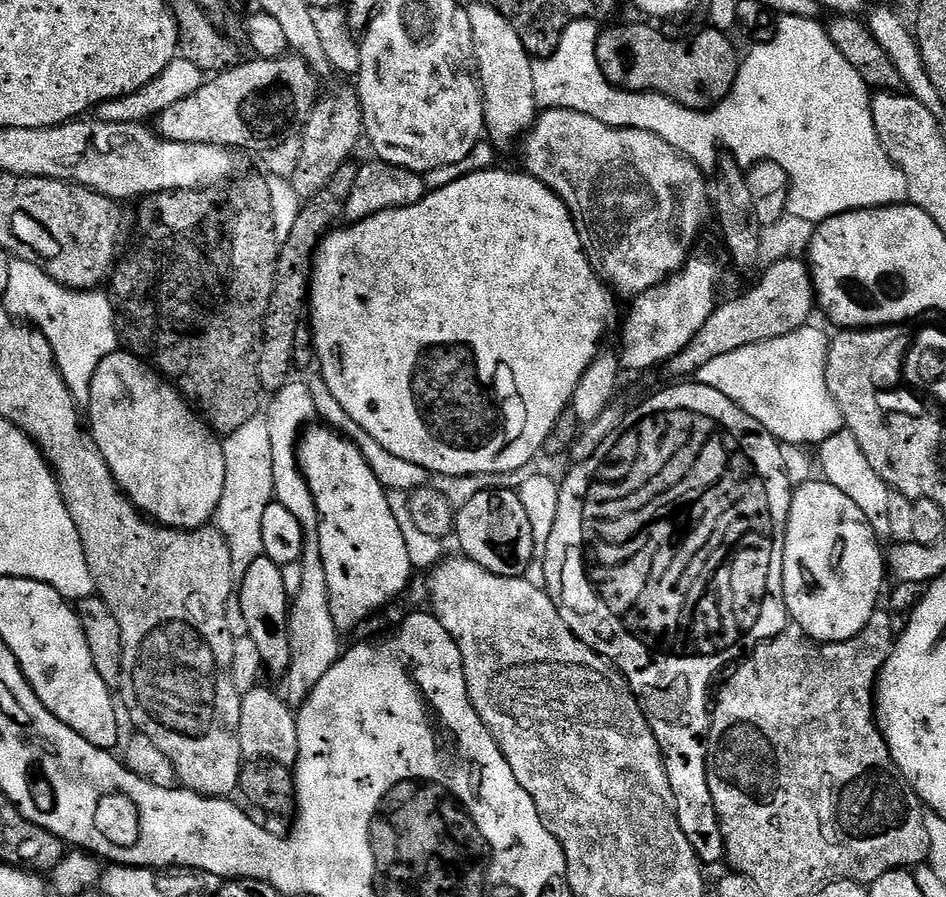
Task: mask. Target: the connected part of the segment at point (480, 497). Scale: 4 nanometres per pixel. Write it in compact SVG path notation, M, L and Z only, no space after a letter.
M489 488L470 498L466 506L456 514L454 540L460 543L465 557L478 566L499 576L527 577L528 567L537 559L534 546L534 530L530 530L530 518L526 518L526 506L511 488Z

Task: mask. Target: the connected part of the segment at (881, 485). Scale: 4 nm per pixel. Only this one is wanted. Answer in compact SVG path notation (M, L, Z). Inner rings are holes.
M847 430L839 432L819 444L818 452L820 452L818 468L819 471L820 468L824 471L823 479L838 490L842 490L842 494L846 494L846 498L850 498L850 502L854 502L854 506L858 506L858 510L866 514L877 537L890 537L890 489L885 480L878 478L878 473L875 472L874 466L870 466L866 454L862 454L862 446L858 446L858 438L854 438L854 434Z

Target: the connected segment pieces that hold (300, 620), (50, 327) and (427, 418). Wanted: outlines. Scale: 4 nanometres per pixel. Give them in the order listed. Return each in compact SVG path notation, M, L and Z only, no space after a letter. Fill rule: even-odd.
M289 379L286 386L282 386L267 401L266 415L270 426L270 451L274 458L274 500L275 503L286 506L304 531L304 555L299 561L302 566L302 586L294 594L290 604L288 629L292 638L290 648L292 661L288 667L288 675L283 677L282 695L288 701L288 707L298 710L304 705L309 694L322 682L326 670L334 666L334 662L340 659L342 647L340 639L342 633L334 622L334 614L330 614L330 594L326 586L326 570L322 566L322 554L320 543L316 537L316 531L320 525L320 519L316 513L316 499L312 497L308 489L308 483L304 480L304 474L300 471L298 459L298 445L302 433L317 419L314 398L310 398L310 386L303 380Z
M13 258L10 262L10 283L2 298L3 308L21 322L36 328L50 342L54 358L72 397L78 402L87 401L90 382L98 362L117 351L118 333L112 301L104 290L77 290L67 288L50 278L41 268L25 260Z
M503 166L487 168L484 172L475 172L458 178L458 182L450 182L450 186L442 186L429 191L424 200L414 206L386 210L365 220L357 220L347 226L337 227L321 240L320 247L316 250L316 261L312 267L310 289L310 327L316 347L316 364L319 375L324 377L326 386L330 386L330 394L334 394L334 398L338 398L338 402L345 408L346 414L350 414L350 418L354 418L354 422L358 422L358 426L362 426L362 430L366 430L366 434L370 434L370 438L374 438L382 446L386 446L386 450L390 450L390 454L394 454L398 458L406 458L406 462L414 462L414 466L422 466L430 474L502 474L504 471L516 470L541 455L543 443L551 434L559 415L571 405L574 390L578 386L578 382L582 382L582 374L586 374L590 362L602 351L603 344L600 343L603 342L604 335L608 332L608 323L612 320L611 295L613 296L613 293L610 291L609 285L605 284L600 275L592 269L592 263L588 261L588 255L585 254L582 246L582 238L574 226L570 210L562 202L562 198L558 198L558 194L554 194L554 190L550 190L545 184L538 182L538 178L529 176L523 170L507 172Z

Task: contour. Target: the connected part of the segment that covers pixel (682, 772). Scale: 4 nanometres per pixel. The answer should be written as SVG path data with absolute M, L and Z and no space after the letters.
M676 382L673 384L676 384L673 388L664 388L661 392L654 393L649 400L642 401L633 412L631 410L625 411L624 420L618 426L618 430L614 430L614 434L610 434L610 438L606 438L606 442L602 442L598 446L598 450L594 450L594 454L590 454L590 458L586 458L586 462L572 464L569 467L568 477L565 480L561 479L559 481L558 518L554 518L554 530L550 533L550 546L546 546L546 554L542 558L542 564L544 564L544 580L542 579L542 584L548 595L556 601L562 618L570 626L572 633L583 644L593 648L598 655L605 656L628 679L628 685L631 686L632 693L636 695L636 700L642 706L642 710L654 730L654 736L658 738L658 746L664 755L664 765L670 778L670 786L674 790L674 806L678 814L679 825L682 826L682 832L686 834L686 838L690 838L690 846L694 846L696 856L700 860L701 865L708 866L708 864L718 863L719 860L723 861L726 856L724 851L724 834L720 829L720 819L716 813L714 798L710 794L710 782L708 781L708 737L710 725L708 683L711 682L716 668L726 667L731 660L734 660L733 662L739 661L742 654L752 652L757 645L764 643L765 640L772 640L775 636L784 635L784 631L790 626L788 607L784 601L784 539L786 538L786 530L788 529L788 515L790 514L790 506L792 505L794 487L787 480L786 470L783 468L782 455L779 449L781 445L780 441L767 432L757 420L750 418L750 414L746 414L746 410L742 410L734 402L730 402L730 398L726 398L726 394L718 394L718 390L714 390L705 384L699 382Z

